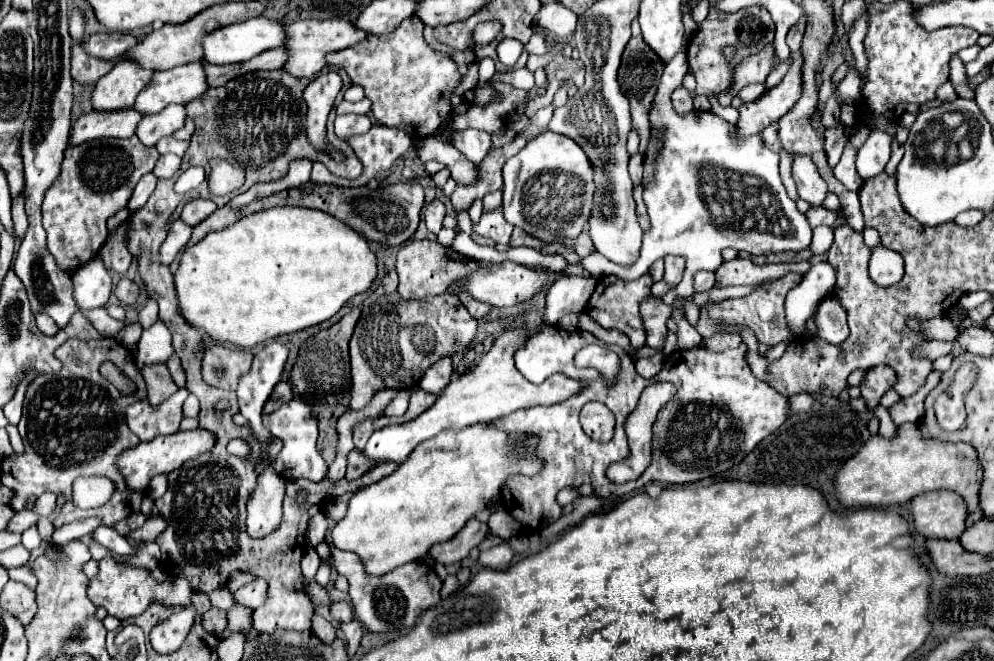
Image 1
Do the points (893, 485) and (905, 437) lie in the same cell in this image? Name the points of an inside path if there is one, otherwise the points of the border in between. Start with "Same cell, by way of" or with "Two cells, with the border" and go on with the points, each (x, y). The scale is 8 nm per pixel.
Same cell, by way of (903, 462)

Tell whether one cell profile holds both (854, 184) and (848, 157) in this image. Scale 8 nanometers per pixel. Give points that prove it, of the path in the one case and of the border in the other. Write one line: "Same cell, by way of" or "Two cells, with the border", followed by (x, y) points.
Same cell, by way of (845, 173)

